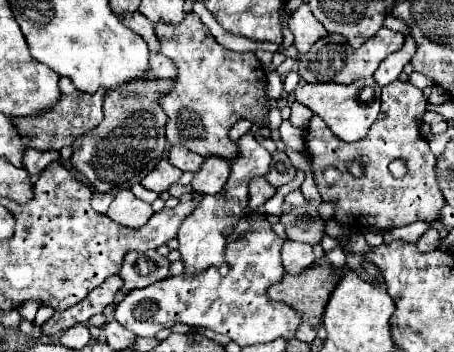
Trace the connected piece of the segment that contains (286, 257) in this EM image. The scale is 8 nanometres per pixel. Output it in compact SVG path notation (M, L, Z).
M285 240L283 248L281 248L281 258L283 258L283 266L289 274L299 274L301 270L309 268L309 264L315 262L311 244L295 242L295 240Z

